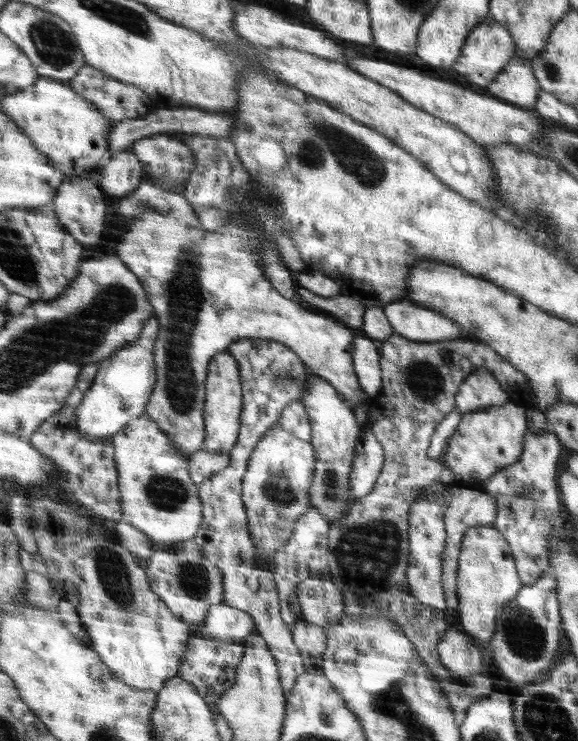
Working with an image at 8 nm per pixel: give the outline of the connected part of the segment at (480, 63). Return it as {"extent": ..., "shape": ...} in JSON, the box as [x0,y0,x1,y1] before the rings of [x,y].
{"extent":[453,15,516,86],"shape":[[[490,15],[485,21],[478,24],[466,38],[462,46],[460,57],[453,64],[454,70],[462,76],[466,76],[470,82],[478,86],[488,86],[496,80],[498,74],[505,70],[506,65],[516,56],[516,44],[514,44],[512,33],[506,25],[498,23]]]}

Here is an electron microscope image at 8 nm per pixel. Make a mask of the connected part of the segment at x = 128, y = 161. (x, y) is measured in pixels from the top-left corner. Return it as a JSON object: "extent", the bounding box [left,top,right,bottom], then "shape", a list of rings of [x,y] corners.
{"extent":[102,149,148,197],"shape":[[[134,149],[124,151],[111,158],[103,168],[102,187],[114,197],[129,197],[146,180],[148,171]]]}

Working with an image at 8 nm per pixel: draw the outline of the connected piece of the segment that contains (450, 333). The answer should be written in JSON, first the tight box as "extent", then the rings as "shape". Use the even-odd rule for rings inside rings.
{"extent":[383,300,468,343],"shape":[[[412,300],[394,301],[383,309],[393,330],[408,340],[430,343],[458,339],[460,334],[468,336],[448,316],[424,308],[422,304],[414,304]]]}

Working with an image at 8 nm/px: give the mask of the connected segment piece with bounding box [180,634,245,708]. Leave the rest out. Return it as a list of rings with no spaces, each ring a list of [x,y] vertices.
[[[194,636],[190,640],[189,651],[185,653],[185,662],[182,663],[180,678],[190,681],[196,691],[206,700],[210,707],[234,684],[236,670],[242,661],[245,649],[241,642],[218,644],[210,637]]]

